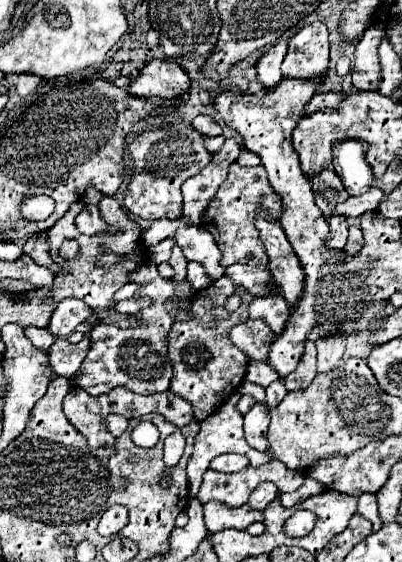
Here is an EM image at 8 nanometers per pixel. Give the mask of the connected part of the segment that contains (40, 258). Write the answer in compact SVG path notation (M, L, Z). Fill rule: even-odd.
M47 232L33 234L33 236L25 242L23 250L25 250L25 254L27 254L27 256L31 256L39 266L45 266L45 268L49 268L49 270L51 270L51 272L55 272L55 274L59 272L59 266L57 266L57 264L53 264L51 256L49 256Z

